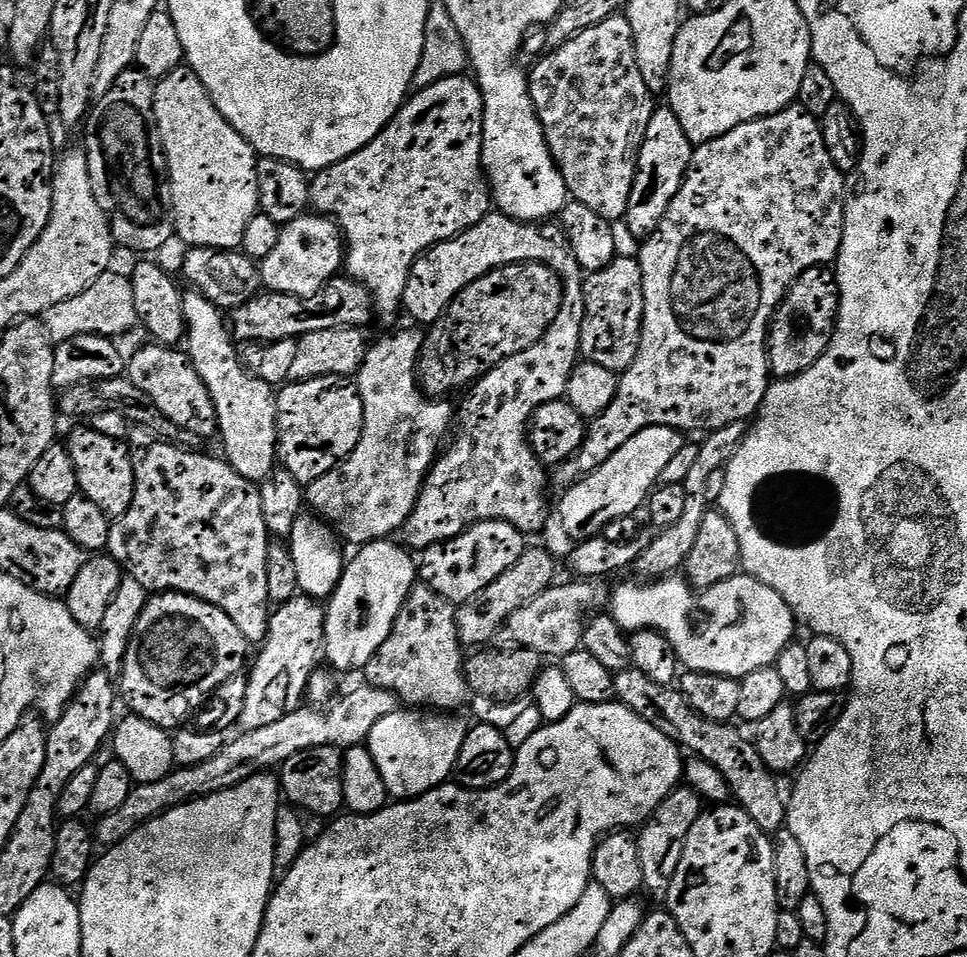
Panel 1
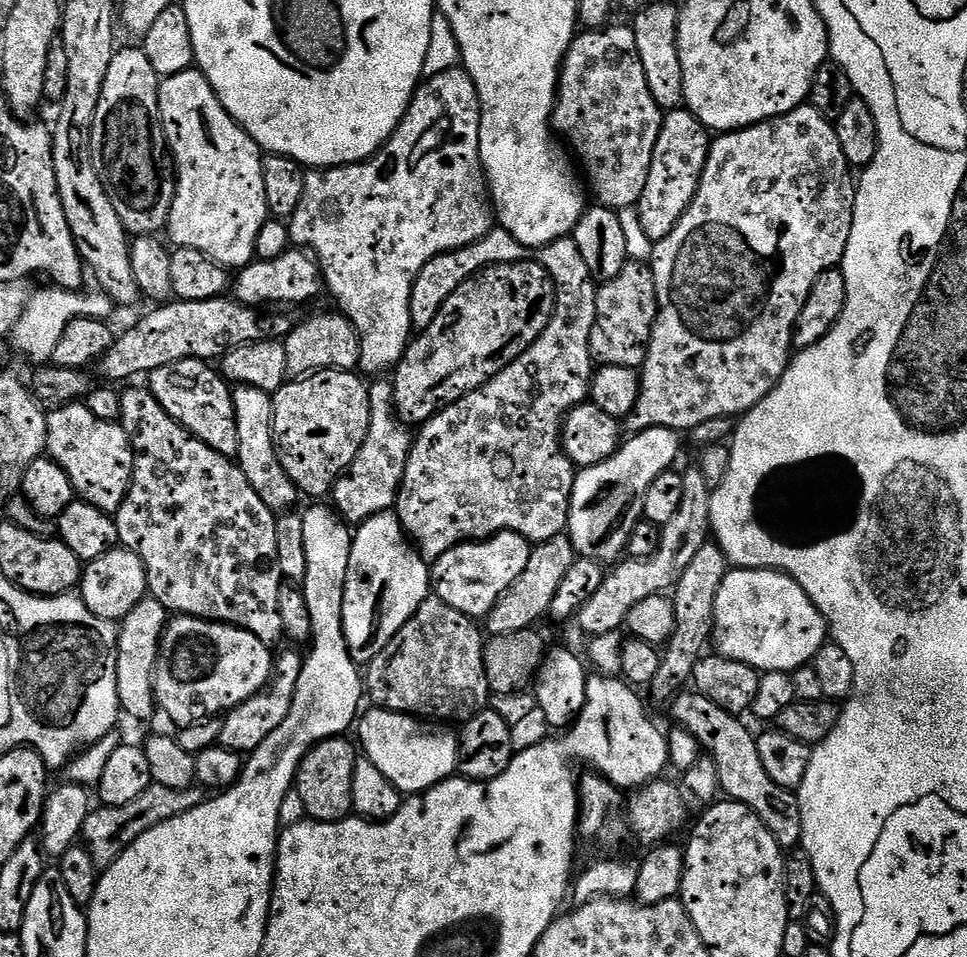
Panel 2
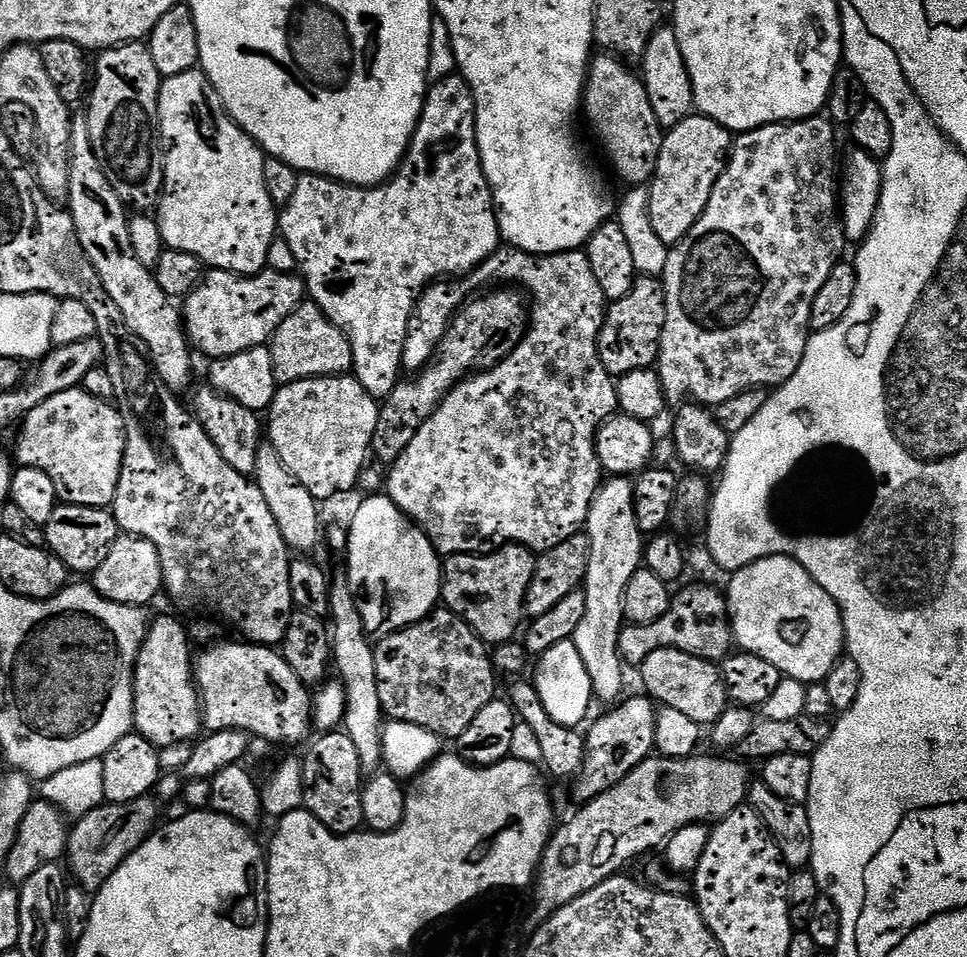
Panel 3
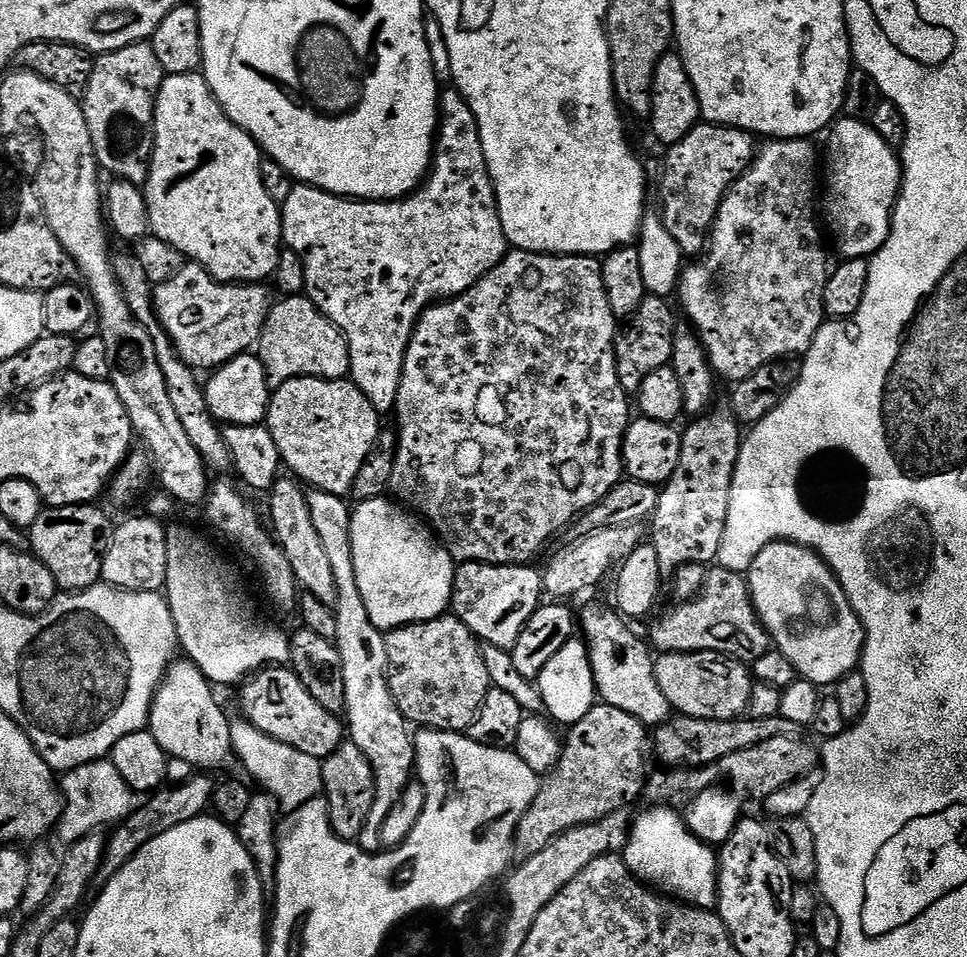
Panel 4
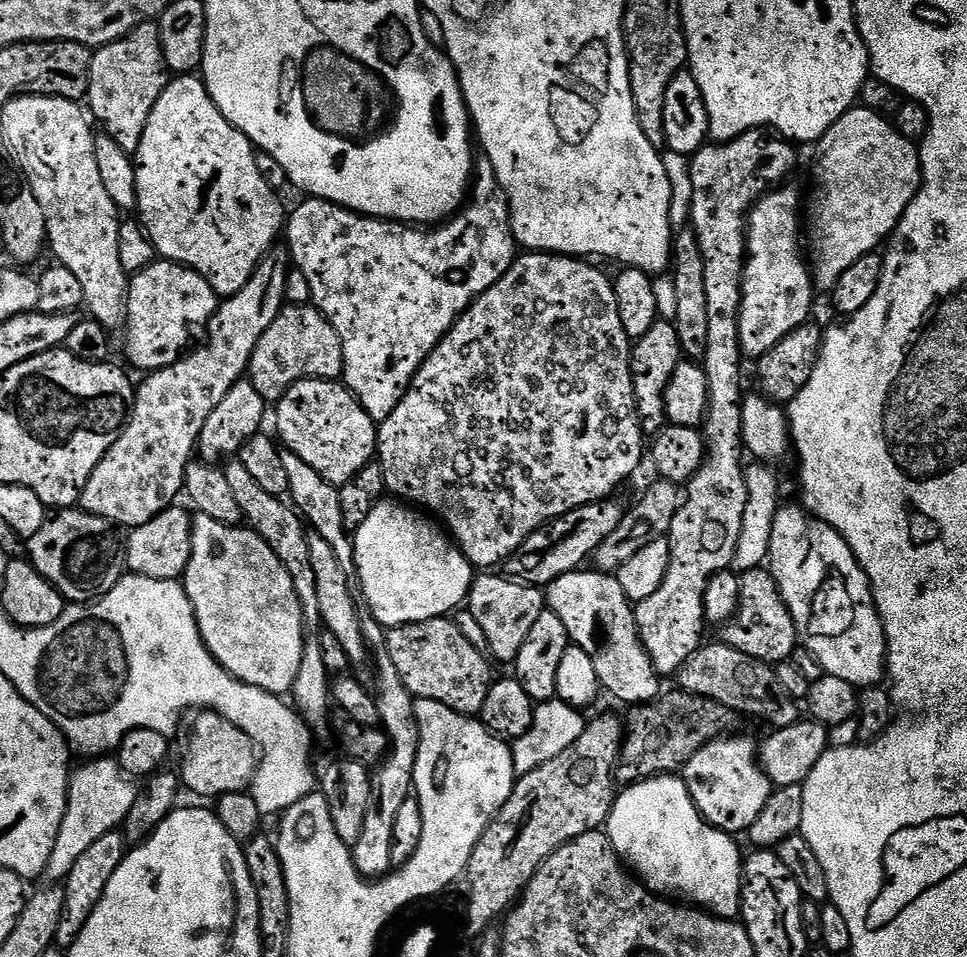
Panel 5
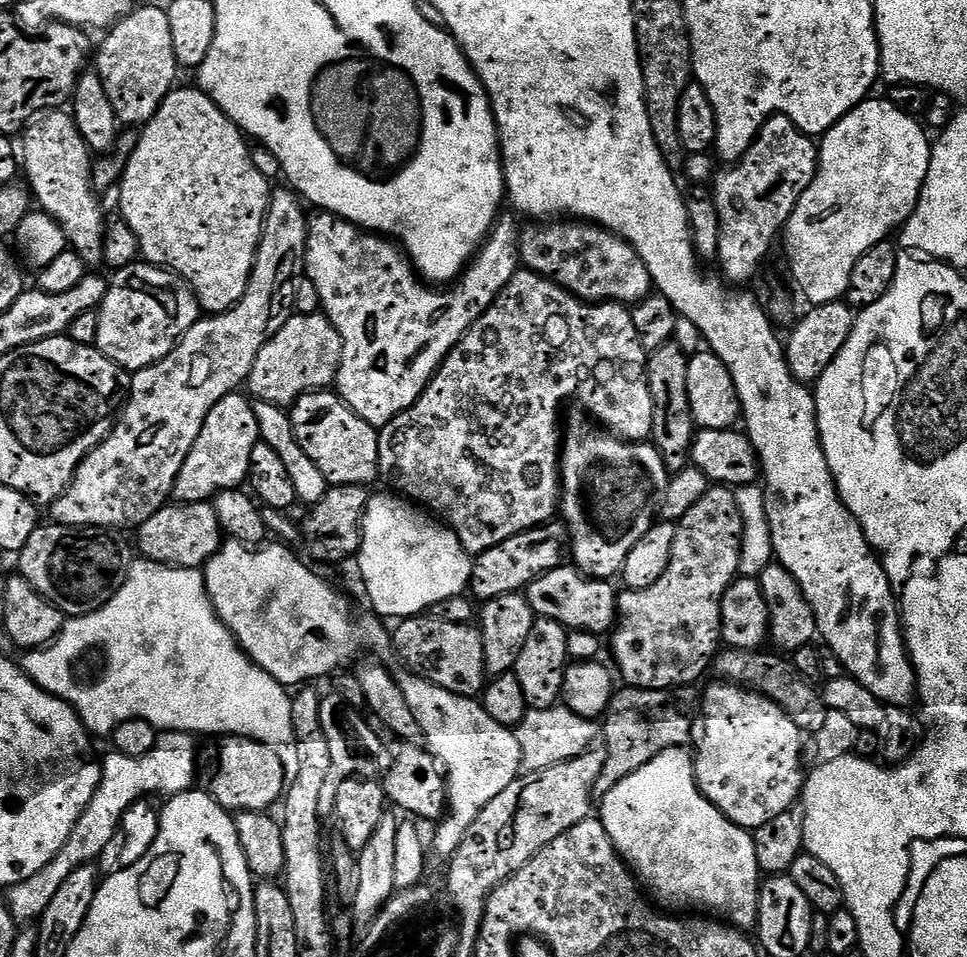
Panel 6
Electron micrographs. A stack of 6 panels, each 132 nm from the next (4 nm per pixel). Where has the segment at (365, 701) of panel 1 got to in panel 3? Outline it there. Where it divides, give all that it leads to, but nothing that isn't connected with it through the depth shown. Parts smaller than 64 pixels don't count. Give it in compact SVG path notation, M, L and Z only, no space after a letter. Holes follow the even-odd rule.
M151 795L134 802L102 803L90 814L75 821L68 833L66 861L77 885L89 894L100 891L102 885L118 870L118 866L142 841L148 839L157 827L161 805Z

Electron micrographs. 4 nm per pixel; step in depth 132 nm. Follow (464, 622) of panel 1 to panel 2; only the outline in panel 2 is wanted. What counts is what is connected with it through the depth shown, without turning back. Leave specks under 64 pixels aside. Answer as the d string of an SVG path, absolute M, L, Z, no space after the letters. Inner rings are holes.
M567 534L539 541L533 547L530 562L526 562L526 570L518 574L514 586L510 586L510 590L498 598L494 610L490 610L486 618L487 635L518 634L518 630L532 628L540 619L545 619L550 610L550 602L554 602L554 594L558 594L558 586L562 586L562 578L566 578L570 566L574 566L577 558L578 554Z

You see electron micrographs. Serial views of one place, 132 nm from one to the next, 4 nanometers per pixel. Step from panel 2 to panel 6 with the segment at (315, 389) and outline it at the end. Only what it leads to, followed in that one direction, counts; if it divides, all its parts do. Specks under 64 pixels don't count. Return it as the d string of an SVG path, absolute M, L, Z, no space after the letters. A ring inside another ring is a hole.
M332 390L308 392L299 396L290 409L294 438L298 438L298 446L306 450L306 458L322 470L329 485L363 484L372 486L380 476L380 459L378 458L377 429L371 428L346 401Z

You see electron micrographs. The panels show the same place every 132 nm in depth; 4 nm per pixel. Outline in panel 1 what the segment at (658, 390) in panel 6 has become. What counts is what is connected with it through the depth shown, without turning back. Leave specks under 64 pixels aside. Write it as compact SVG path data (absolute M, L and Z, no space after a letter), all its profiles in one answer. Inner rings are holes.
M617 256L602 270L591 273L584 281L584 321L580 355L589 364L606 366L622 374L634 362L640 345L644 321L644 291L639 259Z

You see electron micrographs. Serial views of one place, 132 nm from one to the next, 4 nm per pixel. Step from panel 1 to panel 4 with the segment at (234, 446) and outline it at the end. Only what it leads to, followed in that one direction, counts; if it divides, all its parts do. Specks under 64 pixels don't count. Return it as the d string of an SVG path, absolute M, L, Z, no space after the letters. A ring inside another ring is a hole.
M281 478L267 493L266 499L268 499L269 516L267 519L270 521L271 531L274 533L276 543L286 554L286 558L290 558L290 566L296 575L297 585L304 592L314 594L314 598L335 605L334 572L330 570L330 562L326 559L322 538L318 538L318 530L314 530L314 522L310 522L310 510L305 489L295 479Z

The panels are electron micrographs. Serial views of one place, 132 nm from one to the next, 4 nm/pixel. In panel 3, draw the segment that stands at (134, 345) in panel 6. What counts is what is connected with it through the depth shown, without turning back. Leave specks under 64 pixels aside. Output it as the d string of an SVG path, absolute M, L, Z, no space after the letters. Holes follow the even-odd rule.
M265 270L254 276L209 271L182 304L182 319L191 347L209 361L265 347L272 335L306 300L306 285L291 272Z

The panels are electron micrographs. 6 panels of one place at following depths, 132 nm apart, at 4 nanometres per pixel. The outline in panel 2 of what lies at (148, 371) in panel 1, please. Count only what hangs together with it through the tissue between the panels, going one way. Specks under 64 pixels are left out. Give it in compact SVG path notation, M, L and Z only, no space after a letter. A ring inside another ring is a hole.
M184 359L182 362L170 363L159 367L148 374L146 384L164 410L175 421L178 421L196 440L206 442L210 450L218 450L218 454L234 458L238 454L238 422L234 418L234 402L229 381L211 363L202 360Z

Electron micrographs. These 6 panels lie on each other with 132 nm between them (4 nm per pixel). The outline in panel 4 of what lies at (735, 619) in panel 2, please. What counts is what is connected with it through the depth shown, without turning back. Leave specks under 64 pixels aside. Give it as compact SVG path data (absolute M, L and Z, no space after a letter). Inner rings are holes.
M775 540L756 555L746 579L752 605L775 651L790 658L797 677L817 686L835 686L846 674L857 671L864 652L864 627L819 554L789 540Z

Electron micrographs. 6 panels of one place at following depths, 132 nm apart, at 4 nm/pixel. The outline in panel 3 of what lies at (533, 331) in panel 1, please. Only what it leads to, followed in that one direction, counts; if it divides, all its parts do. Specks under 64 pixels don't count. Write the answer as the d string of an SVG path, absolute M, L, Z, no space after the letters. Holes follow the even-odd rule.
M500 286L469 299L452 317L446 334L428 365L411 378L401 379L380 404L378 426L374 429L372 439L371 455L375 463L391 466L398 458L402 458L406 446L414 442L414 434L418 434L420 427L433 416L436 407L448 397L449 392L469 374L502 363L524 341L524 333L529 324L529 301L525 293L515 287Z

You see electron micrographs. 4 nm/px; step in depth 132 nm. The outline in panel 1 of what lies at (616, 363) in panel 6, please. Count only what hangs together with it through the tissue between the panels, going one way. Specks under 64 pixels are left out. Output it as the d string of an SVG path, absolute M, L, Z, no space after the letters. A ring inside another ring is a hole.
M499 210L489 212L486 218L482 218L482 222L470 226L454 238L435 244L433 248L429 248L416 259L410 270L410 278L406 282L402 308L405 313L408 311L418 323L431 326L460 297L464 288L478 282L478 278L507 264L525 262L545 264L560 275L560 280L564 283L564 306L560 309L560 318L539 342L530 346L530 350L522 350L498 367L491 368L467 393L468 401L458 408L458 423L455 425L450 447L436 457L424 480L416 509L403 526L403 535L408 535L406 544L409 549L423 550L435 544L441 544L462 534L466 529L474 527L475 524L481 524L487 520L505 520L506 523L512 524L525 534L542 531L544 523L548 520L550 472L532 449L528 430L530 418L539 408L546 402L561 399L567 393L572 371L577 364L581 363L580 339L584 321L584 281L586 279L586 273L581 268L578 258L574 258L574 250L567 236L564 235L561 225L556 222L515 220L510 218L507 212Z

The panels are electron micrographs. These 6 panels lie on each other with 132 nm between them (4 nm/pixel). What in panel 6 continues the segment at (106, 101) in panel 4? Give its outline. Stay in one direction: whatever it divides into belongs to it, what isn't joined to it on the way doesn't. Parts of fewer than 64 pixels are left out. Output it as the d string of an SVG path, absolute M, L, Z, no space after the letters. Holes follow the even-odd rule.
M137 6L122 17L111 28L107 29L104 41L99 41L94 52L94 71L102 78L102 86L106 86L106 95L114 105L114 114L124 126L143 126L160 109L160 104L177 87L176 72L178 65L174 58L174 41L170 34L170 18L163 7L143 8Z

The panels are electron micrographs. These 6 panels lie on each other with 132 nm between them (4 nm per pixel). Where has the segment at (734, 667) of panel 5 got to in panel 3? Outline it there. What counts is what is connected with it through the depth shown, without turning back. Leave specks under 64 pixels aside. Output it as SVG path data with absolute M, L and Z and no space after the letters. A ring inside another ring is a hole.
M667 648L654 650L654 654L646 658L646 662L638 665L638 672L641 682L644 683L643 691L657 705L673 707L701 726L714 725L730 707L724 675L713 661L691 656L677 648Z

